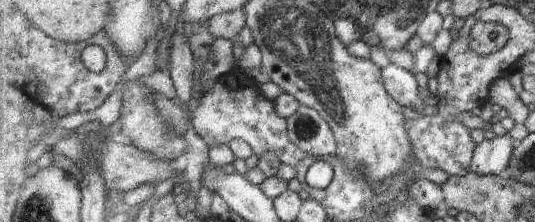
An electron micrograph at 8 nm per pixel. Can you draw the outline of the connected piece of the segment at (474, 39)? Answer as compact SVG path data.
M478 22L470 31L469 45L479 54L500 51L510 39L510 30L498 22Z

